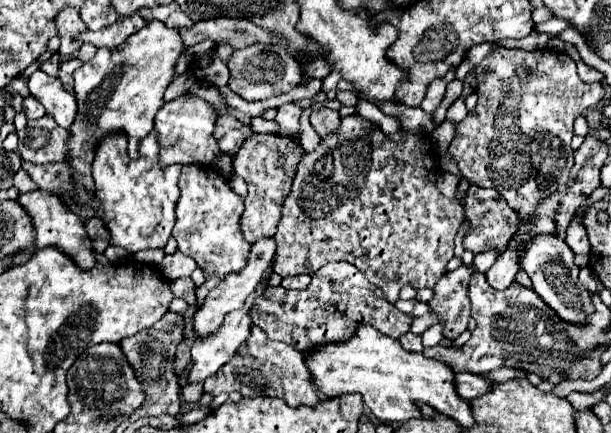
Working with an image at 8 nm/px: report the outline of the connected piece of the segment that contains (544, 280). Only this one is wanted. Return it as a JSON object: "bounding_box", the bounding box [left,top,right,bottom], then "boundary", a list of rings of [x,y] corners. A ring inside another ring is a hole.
{"bounding_box":[520,233,592,323],"boundary":[[[552,233],[534,235],[522,253],[520,265],[530,275],[534,291],[544,301],[548,301],[548,305],[562,319],[570,319],[568,323],[584,323],[584,319],[588,317],[588,311],[592,311],[590,293],[580,285],[580,281],[578,281],[580,267],[574,261],[574,251],[568,247],[568,243],[560,235],[556,235],[556,233],[554,235]]]}

